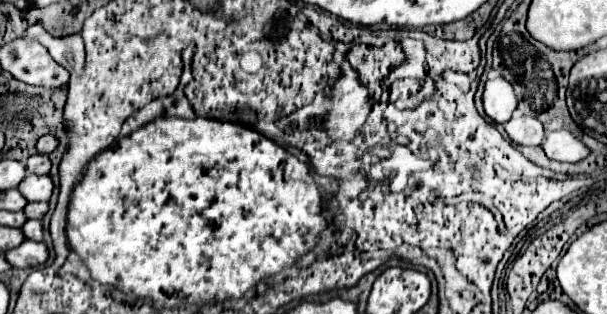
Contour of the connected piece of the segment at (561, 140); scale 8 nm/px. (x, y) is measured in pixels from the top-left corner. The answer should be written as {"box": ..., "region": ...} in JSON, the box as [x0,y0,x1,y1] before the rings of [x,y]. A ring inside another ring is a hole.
{"box":[542,129,590,163],"region":[[[568,129],[548,133],[542,149],[550,159],[564,163],[578,163],[590,155],[590,149],[580,139],[576,139]]]}

